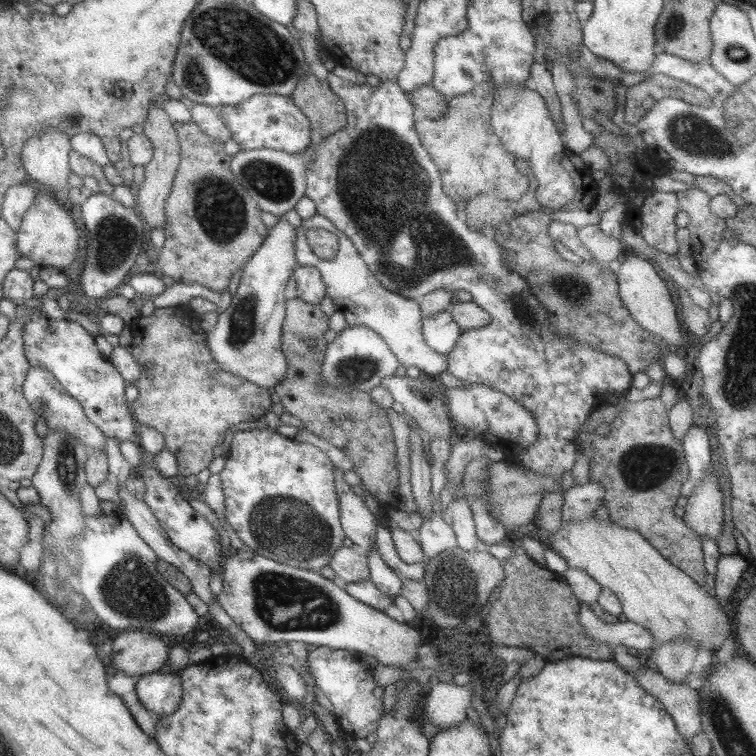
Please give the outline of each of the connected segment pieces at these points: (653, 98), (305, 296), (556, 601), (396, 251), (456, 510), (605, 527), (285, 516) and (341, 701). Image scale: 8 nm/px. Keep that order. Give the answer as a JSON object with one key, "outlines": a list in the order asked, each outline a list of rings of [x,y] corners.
{"outlines":[[[[655,74],[626,91],[624,120],[636,123],[655,102],[667,97],[677,98],[696,107],[711,105],[711,98],[703,90],[677,79]]],[[[295,266],[292,275],[295,281],[296,298],[311,305],[319,305],[326,295],[326,286],[316,266]]],[[[520,545],[512,546],[512,556],[503,562],[501,584],[494,589],[487,628],[492,644],[529,648],[545,658],[556,661],[571,655],[608,661],[613,648],[601,641],[592,640],[581,627],[578,612],[581,604],[562,575],[538,566]]],[[[330,72],[326,78],[326,82],[329,84],[329,89],[341,99],[343,106],[346,110],[346,123],[341,130],[335,131],[333,134],[328,134],[324,140],[314,142],[314,154],[310,159],[310,164],[305,169],[305,196],[311,198],[316,208],[316,213],[329,219],[335,228],[341,233],[345,234],[347,238],[353,243],[353,246],[357,249],[359,256],[363,259],[363,262],[368,266],[371,274],[375,277],[375,280],[379,282],[383,289],[388,292],[399,294],[402,298],[412,299],[418,301],[427,292],[431,290],[438,290],[443,288],[455,292],[457,290],[465,290],[468,294],[471,294],[472,301],[489,313],[491,322],[487,326],[481,326],[481,328],[473,330],[463,330],[459,335],[455,346],[451,352],[446,354],[447,368],[446,371],[455,376],[461,382],[467,382],[467,384],[483,384],[483,386],[489,386],[497,392],[507,394],[509,398],[517,400],[525,410],[531,412],[531,416],[535,418],[537,422],[537,439],[531,443],[531,445],[525,447],[523,451],[520,451],[511,460],[523,464],[524,467],[539,475],[549,475],[553,477],[557,483],[561,484],[561,475],[563,472],[567,472],[573,466],[575,457],[578,453],[577,434],[580,430],[580,426],[586,421],[587,416],[593,412],[595,408],[598,408],[604,404],[603,396],[607,394],[621,394],[623,395],[631,391],[631,380],[632,372],[629,371],[627,365],[619,359],[619,357],[607,355],[603,351],[597,351],[589,345],[579,345],[575,343],[573,339],[569,337],[561,337],[561,335],[555,335],[549,321],[547,321],[547,315],[545,315],[545,309],[543,305],[537,301],[537,298],[531,293],[529,283],[519,277],[519,274],[515,273],[511,267],[505,265],[505,261],[501,261],[501,247],[499,243],[495,241],[492,233],[481,233],[481,231],[475,231],[475,229],[469,229],[463,215],[459,215],[455,211],[455,202],[449,198],[449,196],[443,193],[443,185],[441,185],[441,179],[439,179],[439,171],[437,171],[437,165],[435,165],[427,153],[427,150],[422,146],[419,141],[416,130],[414,129],[413,121],[413,109],[414,106],[407,98],[407,94],[399,88],[396,82],[383,82],[381,81],[379,86],[369,86],[369,84],[355,85],[345,80],[339,79],[335,74]]],[[[455,499],[451,504],[452,522],[450,527],[456,537],[456,546],[464,552],[476,550],[479,541],[474,530],[474,521],[467,504],[461,499]]],[[[589,516],[584,522],[577,524],[561,524],[554,534],[549,534],[547,544],[550,550],[561,557],[567,567],[574,567],[585,574],[589,574],[599,586],[607,588],[615,593],[621,603],[622,612],[627,621],[632,624],[643,626],[652,635],[651,650],[657,645],[667,643],[673,638],[689,638],[695,641],[695,645],[703,645],[709,652],[716,652],[721,642],[729,637],[728,633],[733,628],[725,614],[725,610],[717,600],[702,590],[692,578],[681,570],[672,566],[661,554],[652,547],[641,534],[635,530],[616,526],[610,520],[595,520],[595,516]]],[[[241,429],[233,433],[229,452],[225,458],[225,465],[223,465],[219,476],[224,495],[224,518],[231,525],[231,529],[235,531],[237,537],[241,539],[245,548],[251,549],[264,558],[269,558],[287,566],[301,570],[319,571],[321,567],[328,566],[328,560],[331,559],[335,550],[343,546],[341,542],[346,537],[343,535],[343,530],[340,526],[338,499],[334,490],[335,474],[333,472],[333,466],[327,458],[327,455],[316,446],[307,442],[297,442],[294,438],[285,437],[273,429]]],[[[318,646],[307,652],[306,662],[319,694],[325,695],[332,704],[332,715],[339,728],[355,738],[365,738],[377,729],[379,717],[383,713],[383,704],[371,691],[376,686],[376,672],[365,669],[357,658],[358,654],[353,652]]]]}

